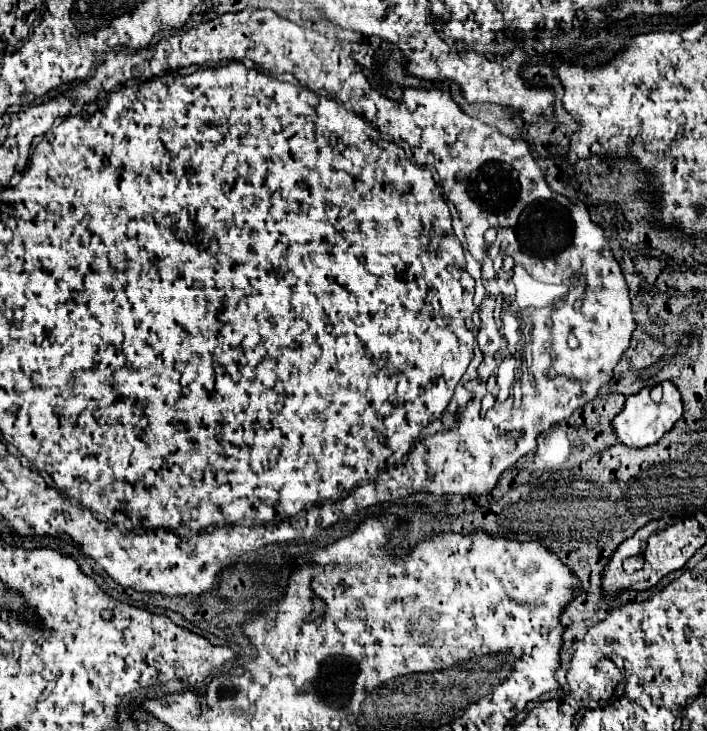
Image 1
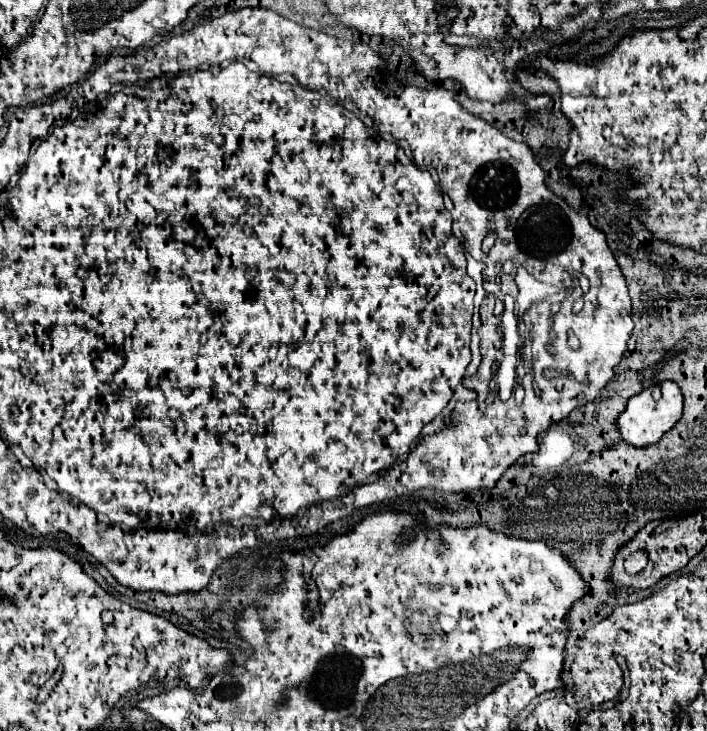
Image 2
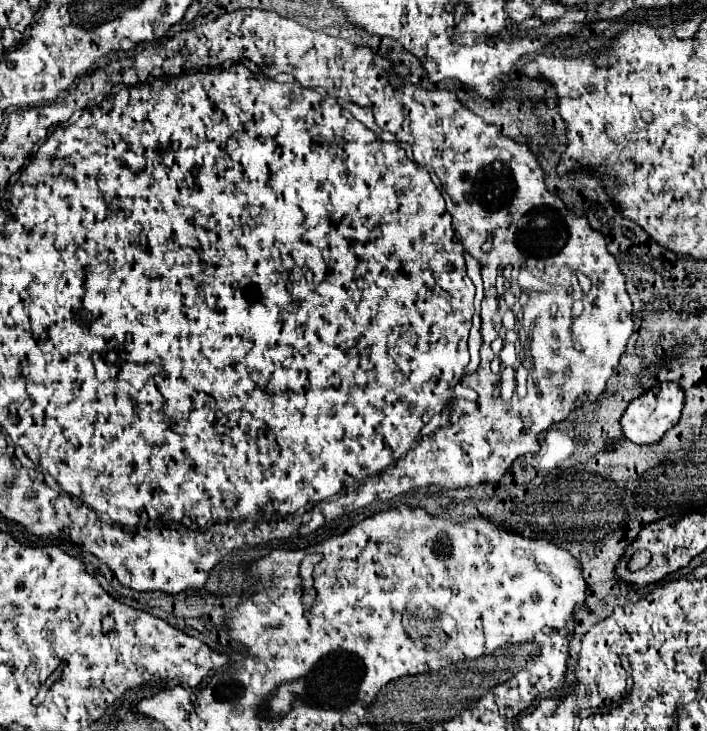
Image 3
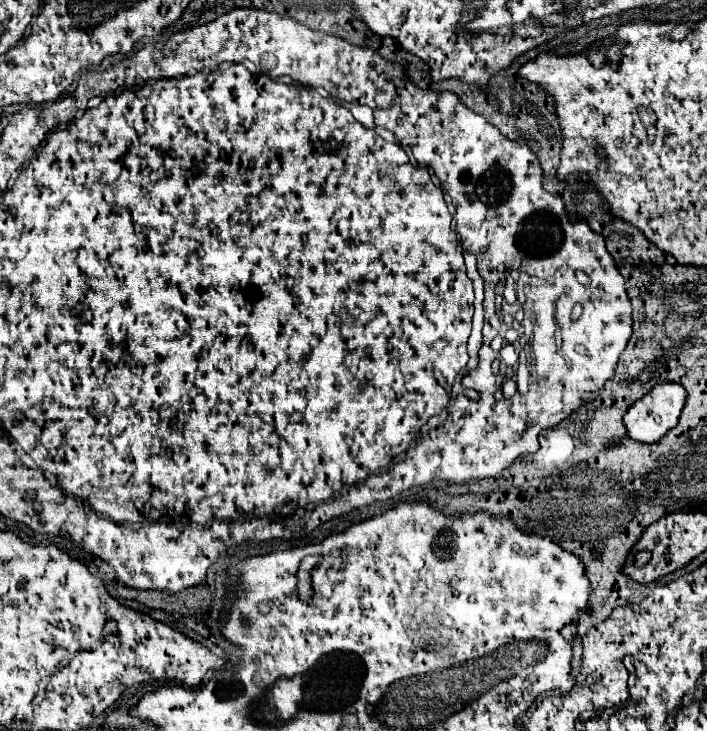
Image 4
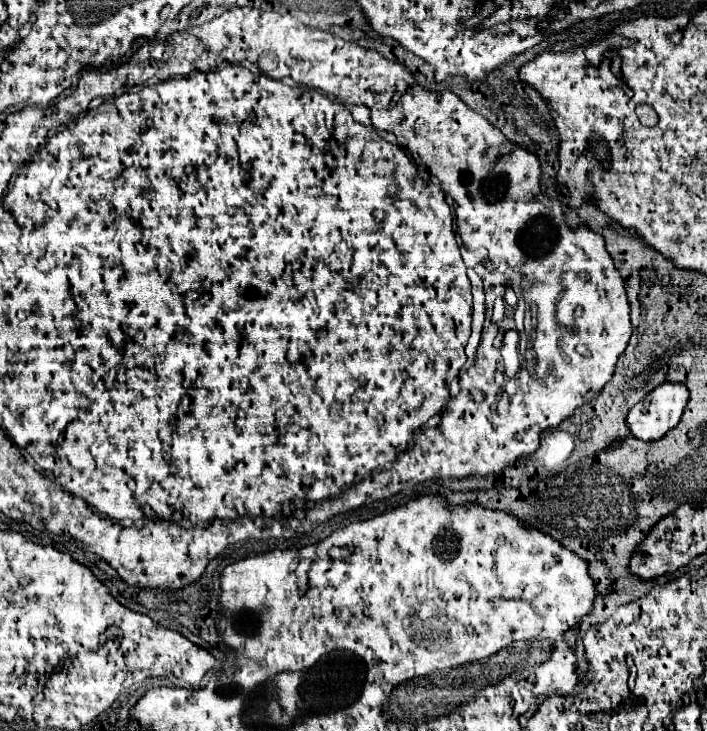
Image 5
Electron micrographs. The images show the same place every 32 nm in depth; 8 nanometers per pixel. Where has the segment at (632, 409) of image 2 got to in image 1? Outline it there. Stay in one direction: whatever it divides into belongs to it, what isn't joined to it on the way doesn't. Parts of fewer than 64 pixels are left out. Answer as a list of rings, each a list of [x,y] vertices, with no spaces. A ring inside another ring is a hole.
[[[662,382],[664,388],[664,396],[660,402],[654,402],[650,398],[650,388],[644,388],[642,392],[630,396],[626,400],[624,410],[614,418],[614,430],[618,434],[618,440],[624,442],[626,446],[634,446],[634,448],[644,448],[650,444],[656,444],[682,416],[682,396],[678,392],[678,388],[672,382]]]

